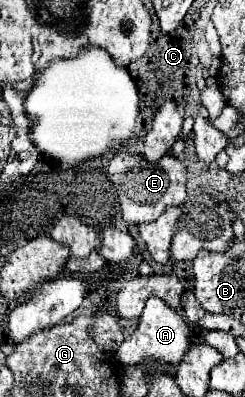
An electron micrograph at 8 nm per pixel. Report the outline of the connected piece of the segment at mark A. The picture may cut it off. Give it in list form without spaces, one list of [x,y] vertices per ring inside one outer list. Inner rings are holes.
[[[153,297],[147,301],[147,305],[143,309],[135,333],[121,343],[115,357],[123,367],[137,367],[137,365],[145,363],[147,359],[151,359],[159,365],[165,365],[165,367],[175,367],[181,361],[181,357],[185,355],[185,349],[189,349],[189,345],[191,345],[191,341],[189,341],[187,321],[177,311],[169,309],[159,297]]]

